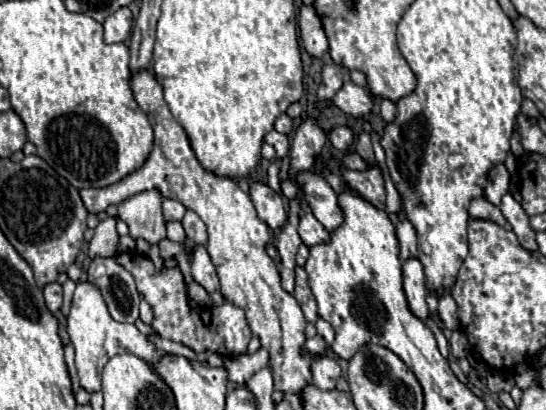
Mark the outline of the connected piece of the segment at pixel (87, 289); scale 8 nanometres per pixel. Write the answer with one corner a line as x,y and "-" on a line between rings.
78,283
72,299
72,309
68,315
68,335
76,351
76,369
80,377
80,387
88,393
100,391
102,387
102,367
106,361
120,353
132,353
148,363
158,363
166,351
158,349
148,337
144,337
136,325
132,323
118,323
110,317
106,303
100,291
92,283

